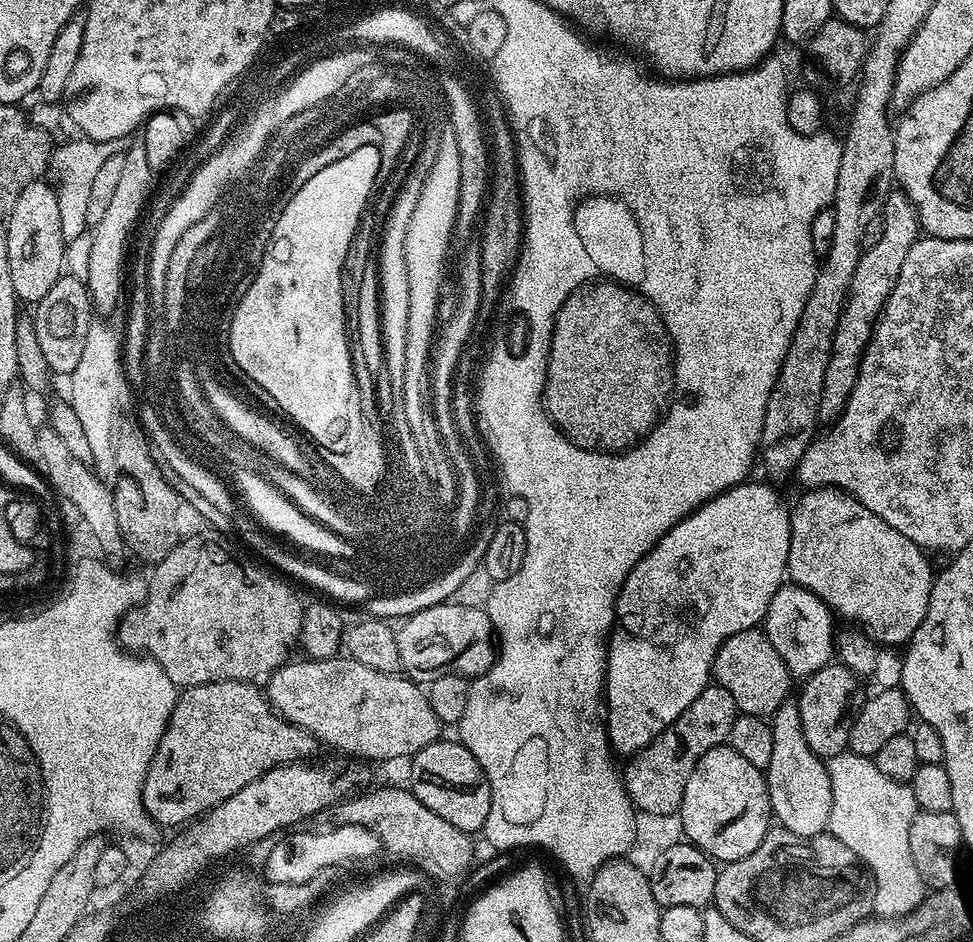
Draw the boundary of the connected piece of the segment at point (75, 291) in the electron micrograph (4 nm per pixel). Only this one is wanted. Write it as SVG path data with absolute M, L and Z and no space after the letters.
M61 274L58 282L54 282L54 286L50 286L50 290L46 294L46 298L42 298L34 306L34 315L31 317L34 331L38 336L40 349L43 356L49 363L49 370L52 374L64 372L70 374L74 370L74 366L78 366L78 361L82 359L82 350L86 346L86 334L90 334L90 326L94 322L94 305L90 294L88 293L87 283L73 276Z

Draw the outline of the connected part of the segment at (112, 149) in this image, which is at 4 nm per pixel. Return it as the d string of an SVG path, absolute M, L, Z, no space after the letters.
M123 136L112 140L89 140L79 138L66 144L58 144L52 151L49 160L49 169L56 176L56 197L58 198L58 210L61 215L61 231L65 243L87 233L86 224L87 201L90 198L91 184L94 183L95 175L99 167L112 158L116 153L122 153L130 148L133 142L132 136Z

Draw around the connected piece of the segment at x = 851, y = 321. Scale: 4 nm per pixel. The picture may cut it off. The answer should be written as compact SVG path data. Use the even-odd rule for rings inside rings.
M893 190L888 195L879 219L882 222L882 239L875 246L861 251L860 261L848 287L848 296L844 299L844 308L840 311L836 332L832 336L832 353L826 366L822 398L818 406L819 419L828 420L824 422L834 422L842 414L854 390L854 382L860 369L860 358L872 340L873 327L884 312L886 302L898 282L898 274L902 274L902 262L906 262L910 246L914 246L922 232L915 206L899 190Z

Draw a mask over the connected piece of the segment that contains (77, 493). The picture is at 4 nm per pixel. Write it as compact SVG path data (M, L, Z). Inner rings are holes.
M37 427L36 433L38 434L38 450L42 453L40 461L48 468L46 479L49 485L59 495L61 492L61 497L65 501L70 501L78 506L82 517L90 524L90 529L94 530L94 535L104 550L118 547L119 544L122 544L121 532L117 524L118 504L112 497L111 490L104 485L107 483L97 476L85 461L74 458L74 454L70 454L70 446L66 446L66 442L62 442L62 438L52 427Z

